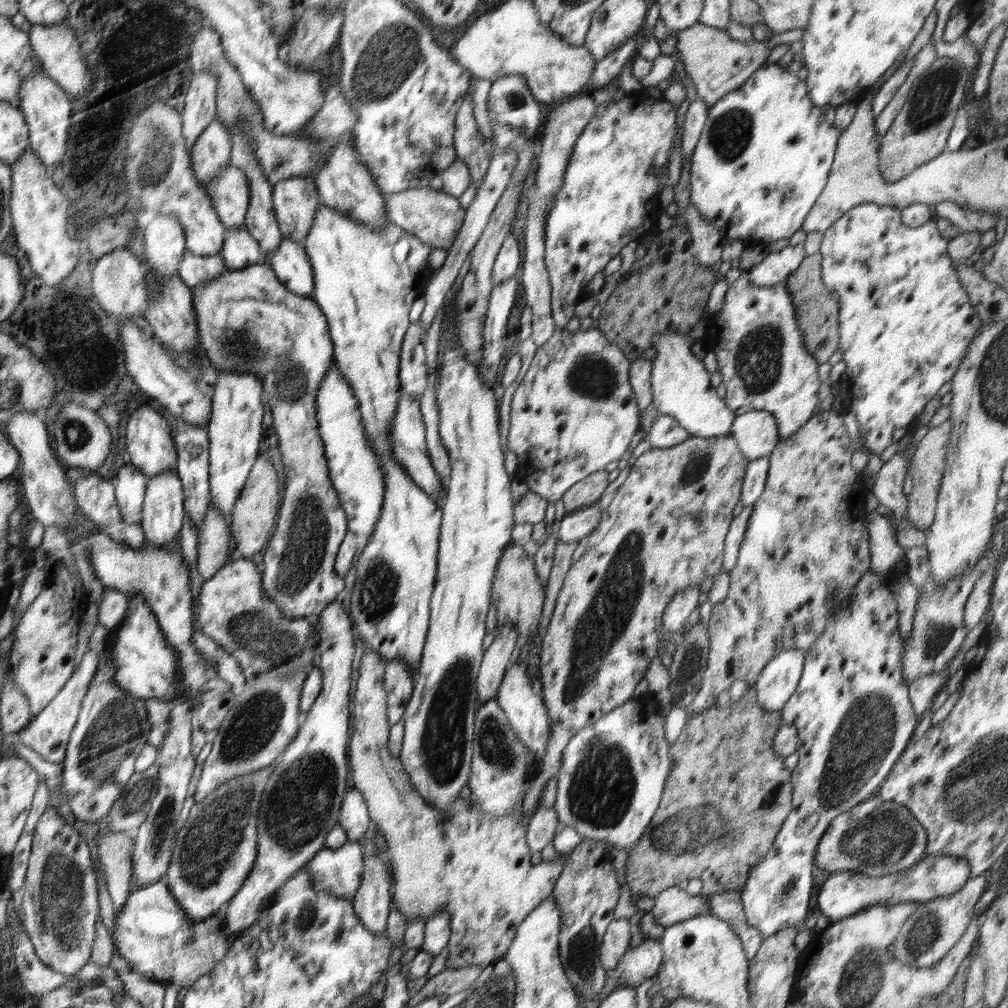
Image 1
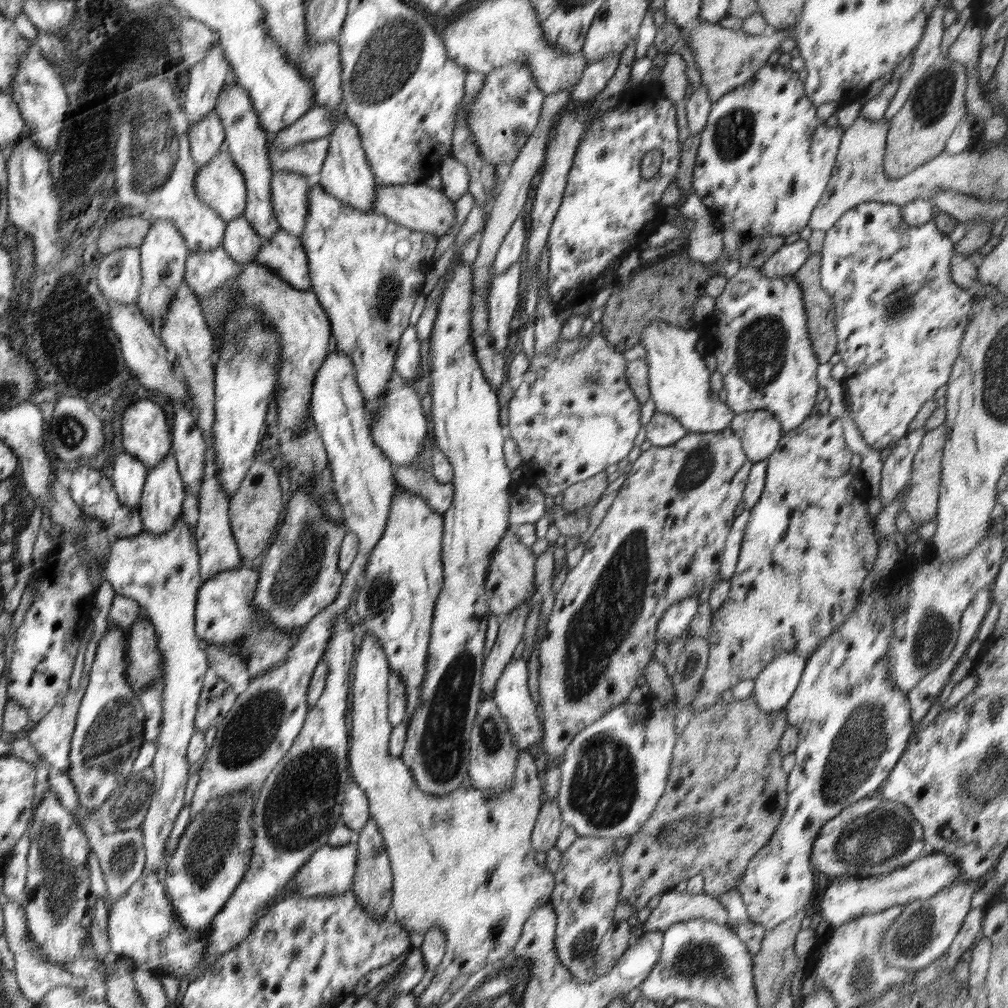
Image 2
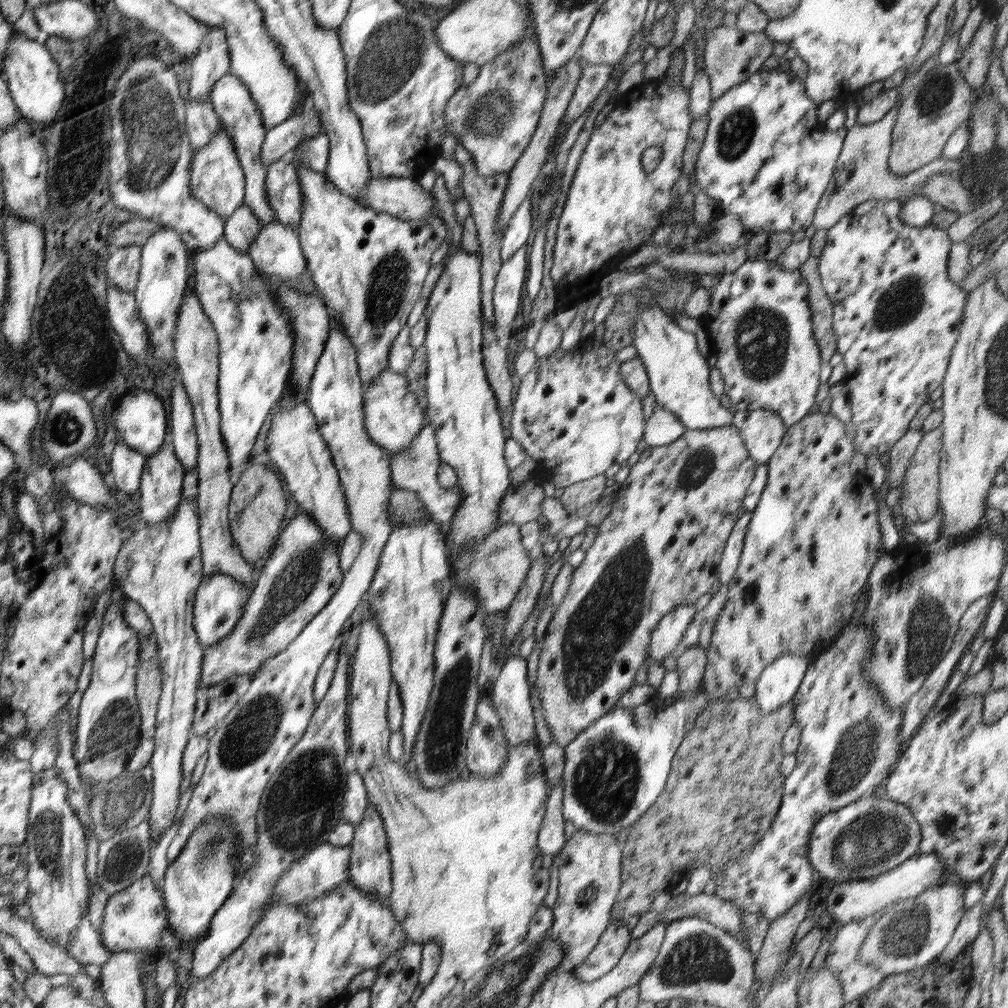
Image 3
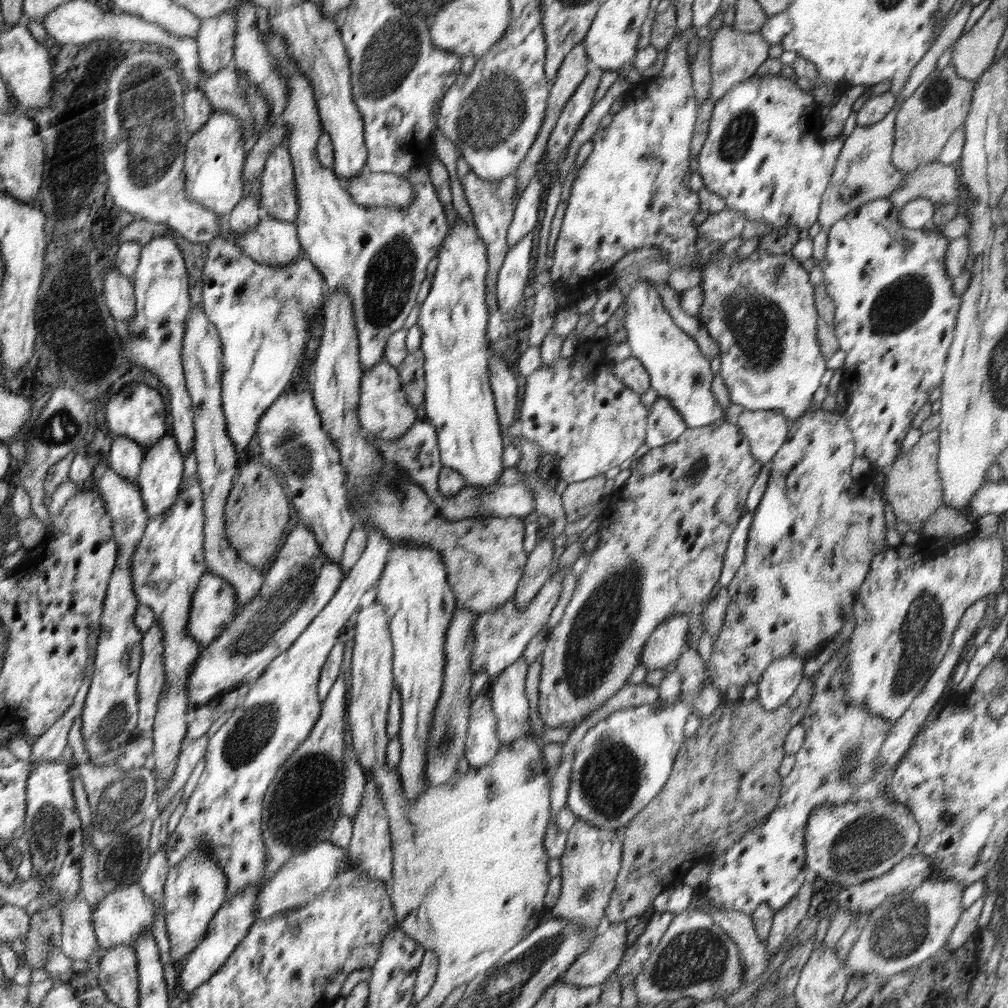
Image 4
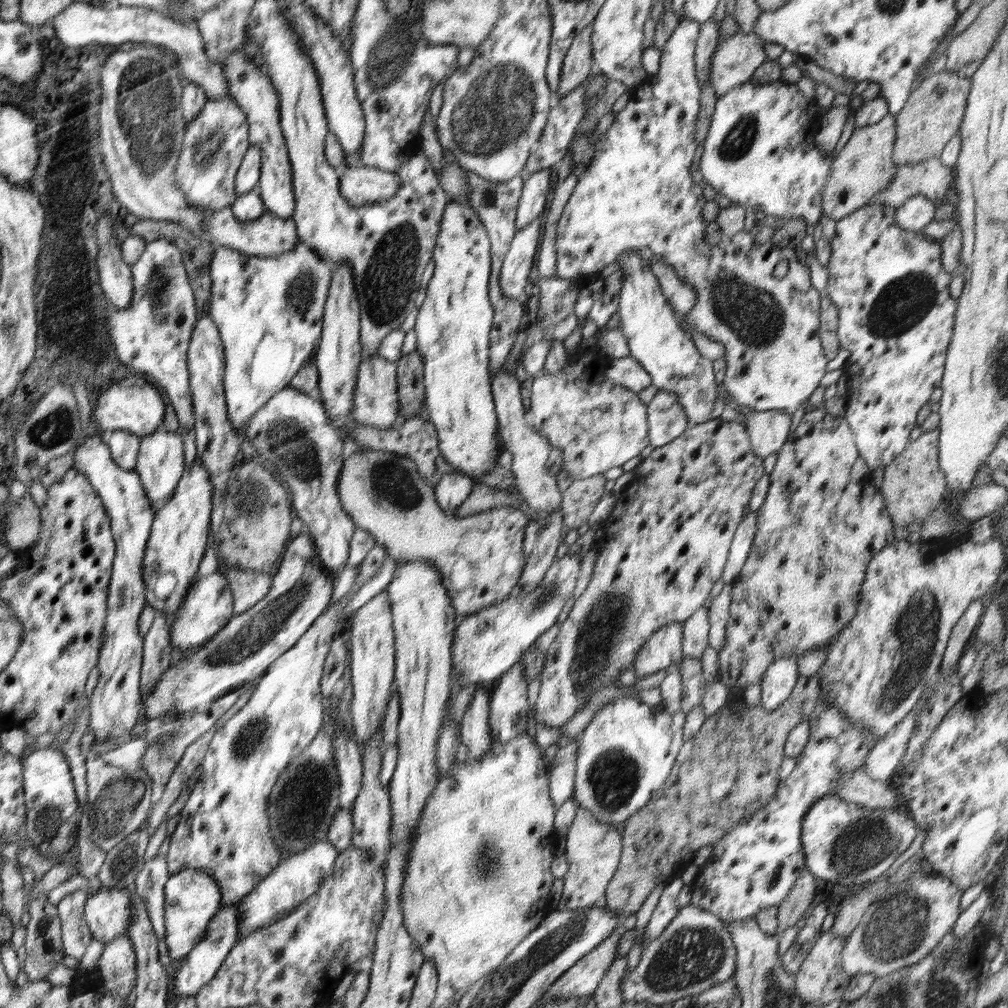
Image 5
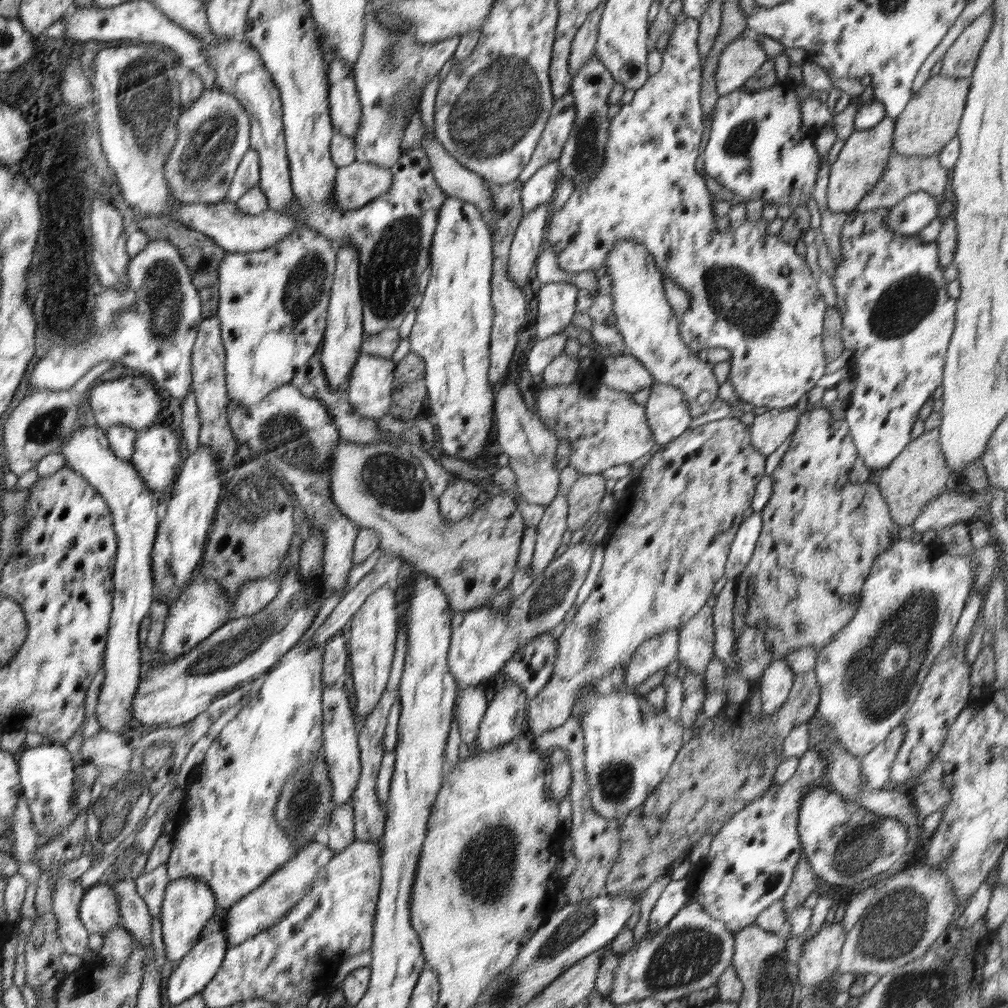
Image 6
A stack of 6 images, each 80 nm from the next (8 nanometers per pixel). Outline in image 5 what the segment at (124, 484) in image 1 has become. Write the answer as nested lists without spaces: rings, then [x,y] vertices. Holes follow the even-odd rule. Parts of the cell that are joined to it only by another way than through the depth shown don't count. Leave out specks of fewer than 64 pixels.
[[[114,430],[106,437],[112,459],[126,471],[134,471],[138,462],[141,441],[141,437],[127,430]]]

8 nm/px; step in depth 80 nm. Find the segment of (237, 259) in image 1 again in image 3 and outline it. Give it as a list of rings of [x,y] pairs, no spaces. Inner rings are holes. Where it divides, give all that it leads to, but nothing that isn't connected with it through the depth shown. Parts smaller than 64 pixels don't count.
[[[246,203],[241,204],[230,216],[223,218],[223,237],[242,254],[248,254],[250,245],[260,232],[261,224]]]

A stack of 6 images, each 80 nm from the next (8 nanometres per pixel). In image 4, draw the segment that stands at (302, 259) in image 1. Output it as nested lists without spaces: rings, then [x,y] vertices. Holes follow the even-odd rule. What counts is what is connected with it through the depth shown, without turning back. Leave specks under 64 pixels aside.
[[[265,213],[259,225],[246,234],[233,234],[226,215],[220,215],[219,236],[239,246],[254,262],[270,266],[288,266],[302,253],[295,223],[278,221]]]

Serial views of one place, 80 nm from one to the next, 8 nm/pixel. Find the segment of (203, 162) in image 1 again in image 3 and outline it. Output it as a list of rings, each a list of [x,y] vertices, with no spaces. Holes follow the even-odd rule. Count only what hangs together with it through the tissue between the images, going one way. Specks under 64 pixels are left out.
[[[188,100],[187,103],[187,136],[191,149],[195,152],[210,143],[214,131],[220,127],[218,118],[210,100]]]

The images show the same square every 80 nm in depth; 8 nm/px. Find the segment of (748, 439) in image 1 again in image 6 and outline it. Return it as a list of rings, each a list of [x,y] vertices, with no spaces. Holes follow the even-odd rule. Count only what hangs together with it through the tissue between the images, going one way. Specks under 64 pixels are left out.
[[[769,409],[756,415],[749,425],[751,446],[768,457],[788,438],[796,428],[800,411],[790,409]]]

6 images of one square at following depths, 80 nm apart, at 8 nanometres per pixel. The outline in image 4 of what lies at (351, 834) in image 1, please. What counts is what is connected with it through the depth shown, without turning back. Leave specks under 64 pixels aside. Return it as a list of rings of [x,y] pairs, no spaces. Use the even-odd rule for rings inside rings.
[[[344,752],[345,786],[341,798],[341,814],[354,819],[363,799],[367,778],[359,762],[356,760],[345,762],[346,757]]]

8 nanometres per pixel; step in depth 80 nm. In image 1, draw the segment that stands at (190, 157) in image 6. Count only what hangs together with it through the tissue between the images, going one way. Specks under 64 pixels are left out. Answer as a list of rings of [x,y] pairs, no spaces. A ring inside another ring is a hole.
[[[229,165],[203,188],[225,228],[245,228],[250,202],[249,180],[245,170]]]

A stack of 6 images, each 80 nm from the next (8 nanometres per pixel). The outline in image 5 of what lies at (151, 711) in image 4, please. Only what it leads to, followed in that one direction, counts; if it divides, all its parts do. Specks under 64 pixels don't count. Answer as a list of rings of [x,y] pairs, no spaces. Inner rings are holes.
[[[159,610],[155,611],[153,623],[144,638],[146,640],[144,641],[142,691],[143,695],[147,696],[159,677],[170,667],[168,656],[171,648],[170,626],[166,614]]]

